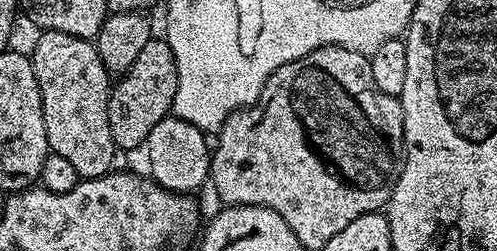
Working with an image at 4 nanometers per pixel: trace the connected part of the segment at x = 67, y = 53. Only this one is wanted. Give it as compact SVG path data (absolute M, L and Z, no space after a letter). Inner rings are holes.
M45 30L38 36L40 38L36 40L35 47L29 50L29 57L41 92L48 151L57 156L65 156L65 160L69 160L73 163L73 168L77 168L80 179L100 178L112 173L114 166L111 165L115 162L117 147L113 132L109 132L107 102L111 98L113 78L108 74L94 41L56 30Z

